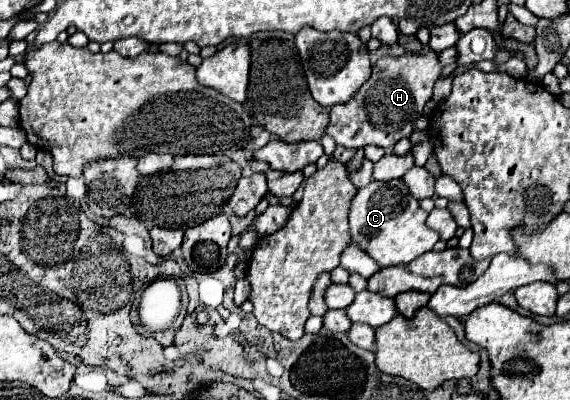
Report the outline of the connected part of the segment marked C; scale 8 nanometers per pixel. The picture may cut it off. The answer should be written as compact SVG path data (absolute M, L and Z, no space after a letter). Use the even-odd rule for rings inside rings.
M373 180L365 188L357 190L355 198L351 200L349 210L349 232L351 240L367 252L381 268L409 264L417 260L421 254L433 250L439 234L425 226L427 212L419 206L419 202L411 196L407 184L399 180L379 182Z

